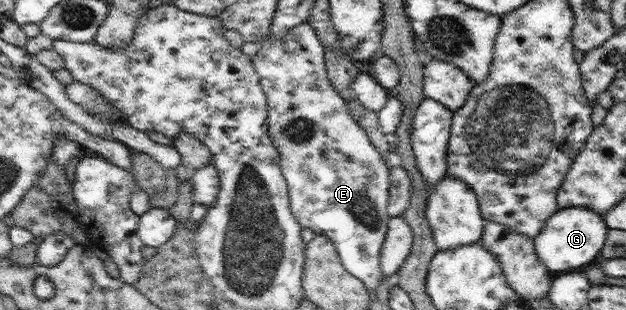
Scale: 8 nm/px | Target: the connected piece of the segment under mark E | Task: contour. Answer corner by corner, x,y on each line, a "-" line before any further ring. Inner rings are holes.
308,22
290,30
280,41
266,38
251,59
267,97
270,138
280,154
280,168
288,184
293,215
301,228
310,228
315,236
326,236
334,244
344,268
352,276
360,278
372,294
383,279
380,252
390,220
387,213
390,169
386,159
371,144
362,126
354,120
349,112
349,104
330,84
325,66
325,46
320,43

